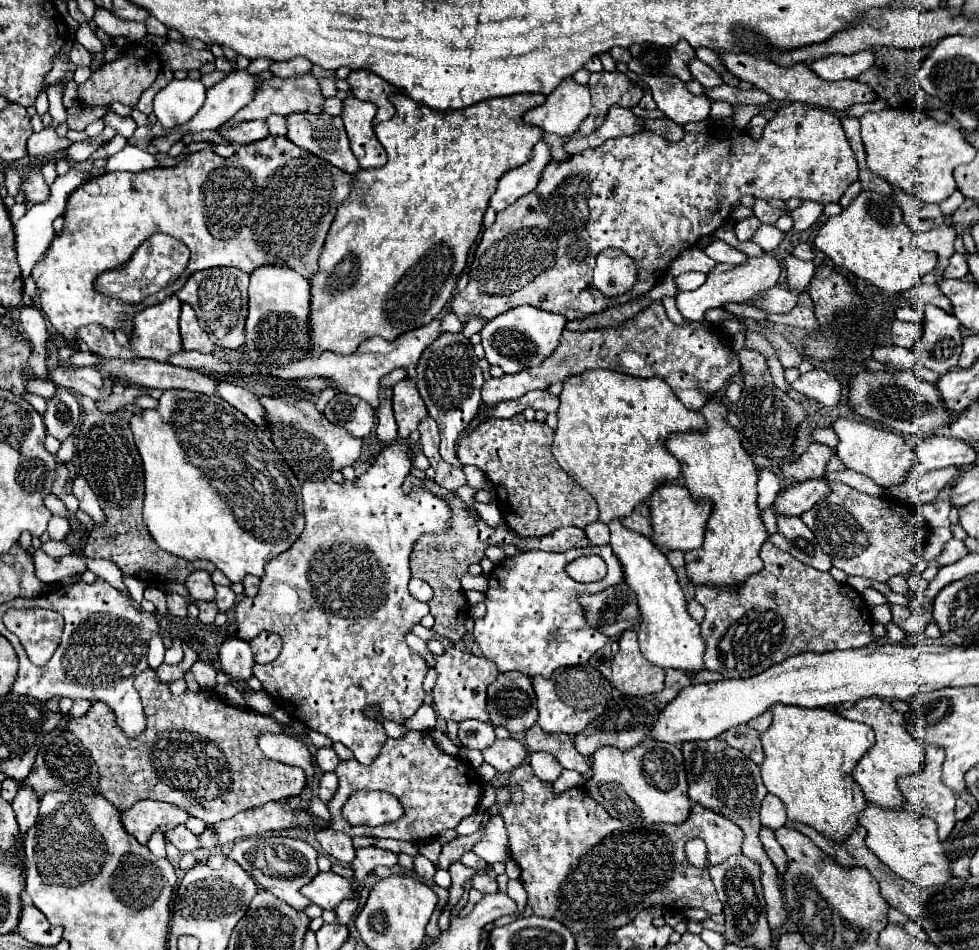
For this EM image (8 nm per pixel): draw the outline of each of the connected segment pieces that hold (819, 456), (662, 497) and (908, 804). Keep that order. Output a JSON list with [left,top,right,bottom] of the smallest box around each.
[[781,443,835,485],[651,485,711,551],[897,745,957,841]]

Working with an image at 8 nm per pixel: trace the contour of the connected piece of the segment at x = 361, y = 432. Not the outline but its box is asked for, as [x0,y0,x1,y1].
[323,395,375,439]

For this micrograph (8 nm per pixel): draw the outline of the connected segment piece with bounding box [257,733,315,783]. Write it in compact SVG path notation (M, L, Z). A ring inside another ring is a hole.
M261 733L257 737L257 743L269 759L281 761L285 765L297 765L307 773L309 783L313 781L315 769L311 763L311 753L303 745L303 741L297 741L287 733Z

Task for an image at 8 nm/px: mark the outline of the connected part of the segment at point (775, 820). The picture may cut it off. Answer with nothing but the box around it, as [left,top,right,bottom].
[761,793,787,831]

